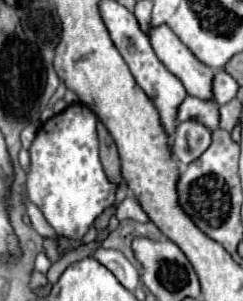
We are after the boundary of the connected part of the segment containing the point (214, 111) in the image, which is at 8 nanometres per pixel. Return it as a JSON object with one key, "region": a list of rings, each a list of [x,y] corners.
{"region":[[[187,96],[181,106],[177,106],[177,122],[185,120],[197,120],[209,130],[215,130],[219,124],[219,108],[215,102],[205,102],[195,96]]]}

